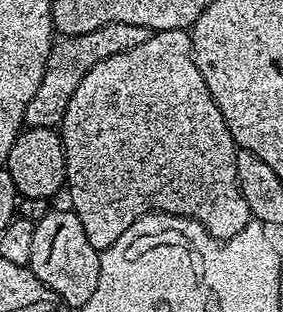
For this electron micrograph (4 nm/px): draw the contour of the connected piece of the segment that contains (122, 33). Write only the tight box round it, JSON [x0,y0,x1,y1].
[25,24,150,130]

